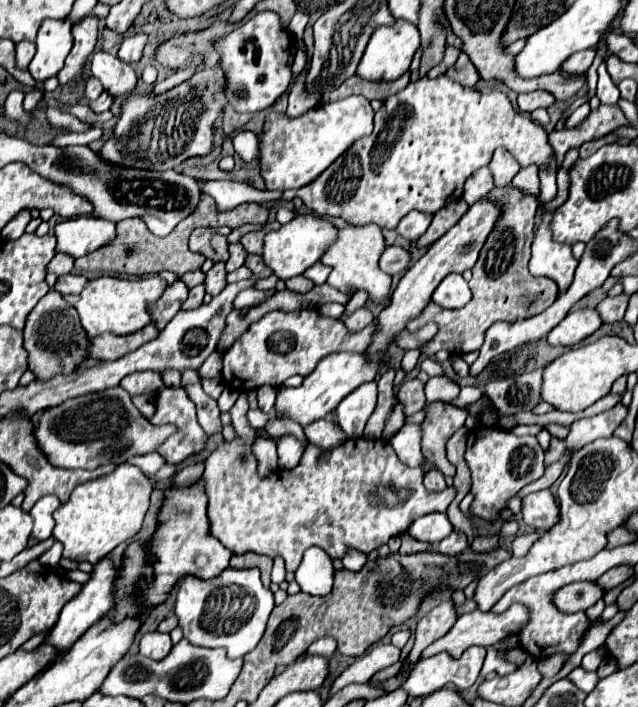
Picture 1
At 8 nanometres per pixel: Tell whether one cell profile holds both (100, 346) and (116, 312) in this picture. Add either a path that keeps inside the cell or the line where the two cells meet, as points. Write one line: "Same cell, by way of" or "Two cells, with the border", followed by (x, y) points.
Two cells, with the border (89, 338), (95, 338), (106, 332), (123, 336), (132, 332), (138, 332), (139, 329), (145, 328), (151, 323)

